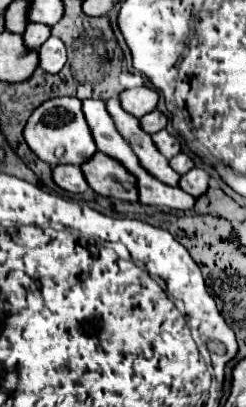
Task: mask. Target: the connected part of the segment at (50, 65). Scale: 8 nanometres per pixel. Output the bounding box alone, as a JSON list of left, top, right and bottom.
[38,36,66,74]

